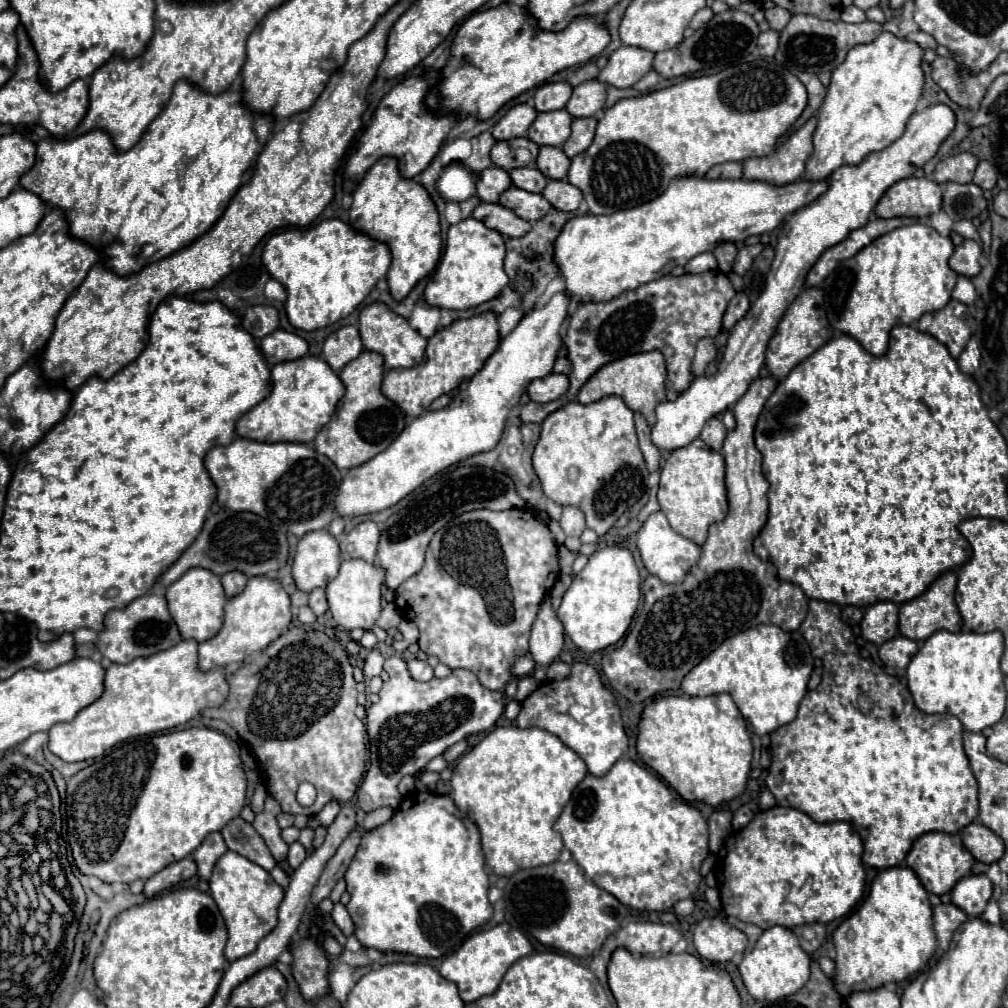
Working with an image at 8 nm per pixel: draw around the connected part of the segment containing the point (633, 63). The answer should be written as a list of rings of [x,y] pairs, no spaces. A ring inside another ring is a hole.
[[[622,45],[610,55],[598,79],[604,85],[612,85],[612,87],[632,87],[652,69],[652,59],[654,53],[650,51]]]

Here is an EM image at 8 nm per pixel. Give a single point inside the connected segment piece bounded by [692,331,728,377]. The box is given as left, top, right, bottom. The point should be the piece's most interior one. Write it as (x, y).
(707, 349)

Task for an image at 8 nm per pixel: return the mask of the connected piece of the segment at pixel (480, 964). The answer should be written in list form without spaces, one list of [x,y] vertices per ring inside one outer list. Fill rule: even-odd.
[[[500,923],[488,931],[472,933],[456,953],[452,953],[444,959],[444,963],[440,967],[440,975],[444,979],[456,983],[458,993],[464,1003],[474,1003],[476,999],[480,999],[484,995],[492,995],[498,989],[504,973],[518,959],[522,959],[530,953],[532,953],[532,945],[526,939],[526,935],[522,935],[518,929],[510,927],[508,923]]]

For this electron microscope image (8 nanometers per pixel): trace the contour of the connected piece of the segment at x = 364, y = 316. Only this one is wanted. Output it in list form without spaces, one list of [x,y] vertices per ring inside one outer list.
[[[372,303],[360,311],[360,337],[366,351],[374,351],[384,357],[384,369],[408,369],[424,359],[426,339],[410,327],[408,319],[396,315],[384,303]]]

